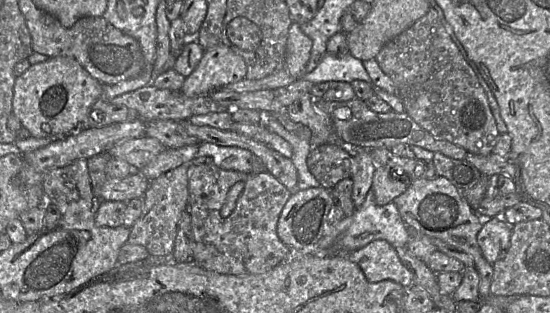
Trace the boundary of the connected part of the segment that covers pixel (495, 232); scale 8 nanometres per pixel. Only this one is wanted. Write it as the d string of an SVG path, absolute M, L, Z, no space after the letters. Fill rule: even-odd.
M482 217L484 224L477 241L484 257L492 265L506 256L511 243L512 226L502 217Z

